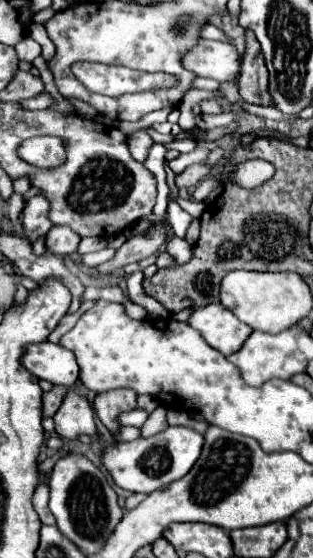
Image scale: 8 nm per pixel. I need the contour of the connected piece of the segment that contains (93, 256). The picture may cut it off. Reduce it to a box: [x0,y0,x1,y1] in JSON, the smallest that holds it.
[82,249,114,267]

